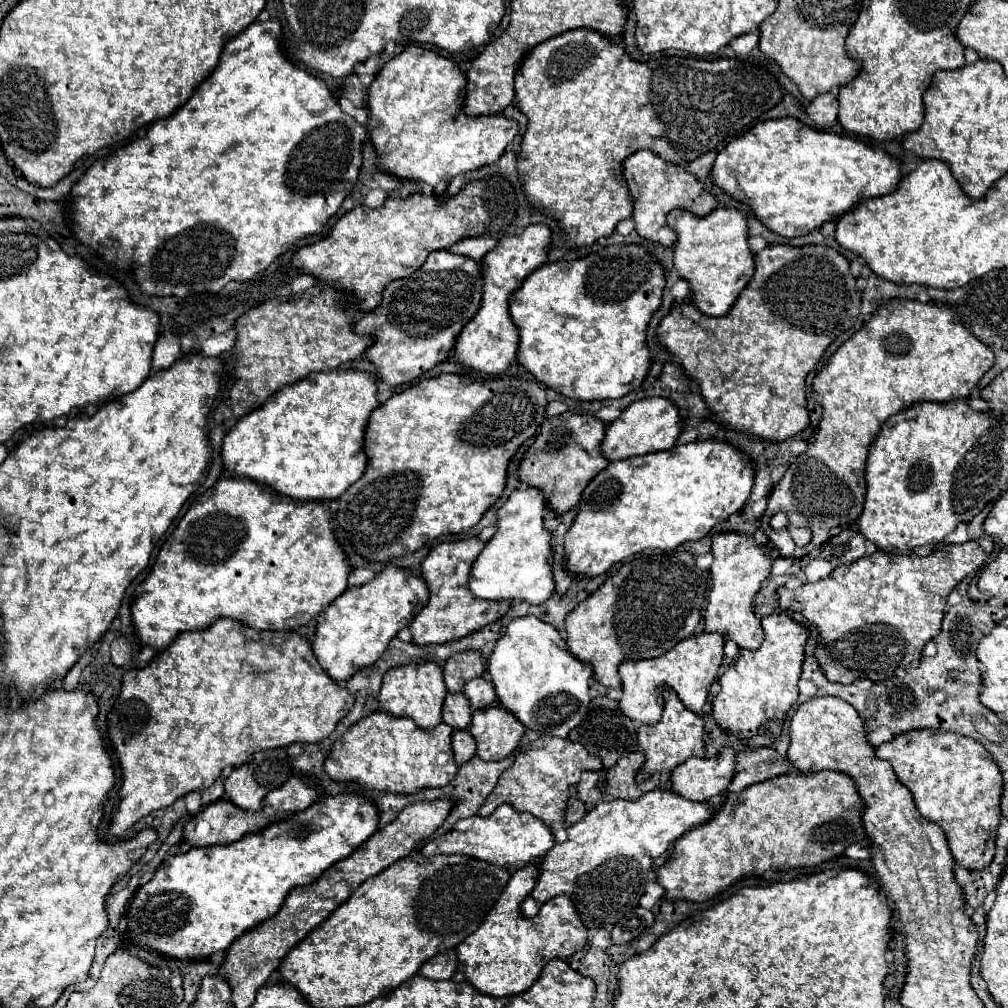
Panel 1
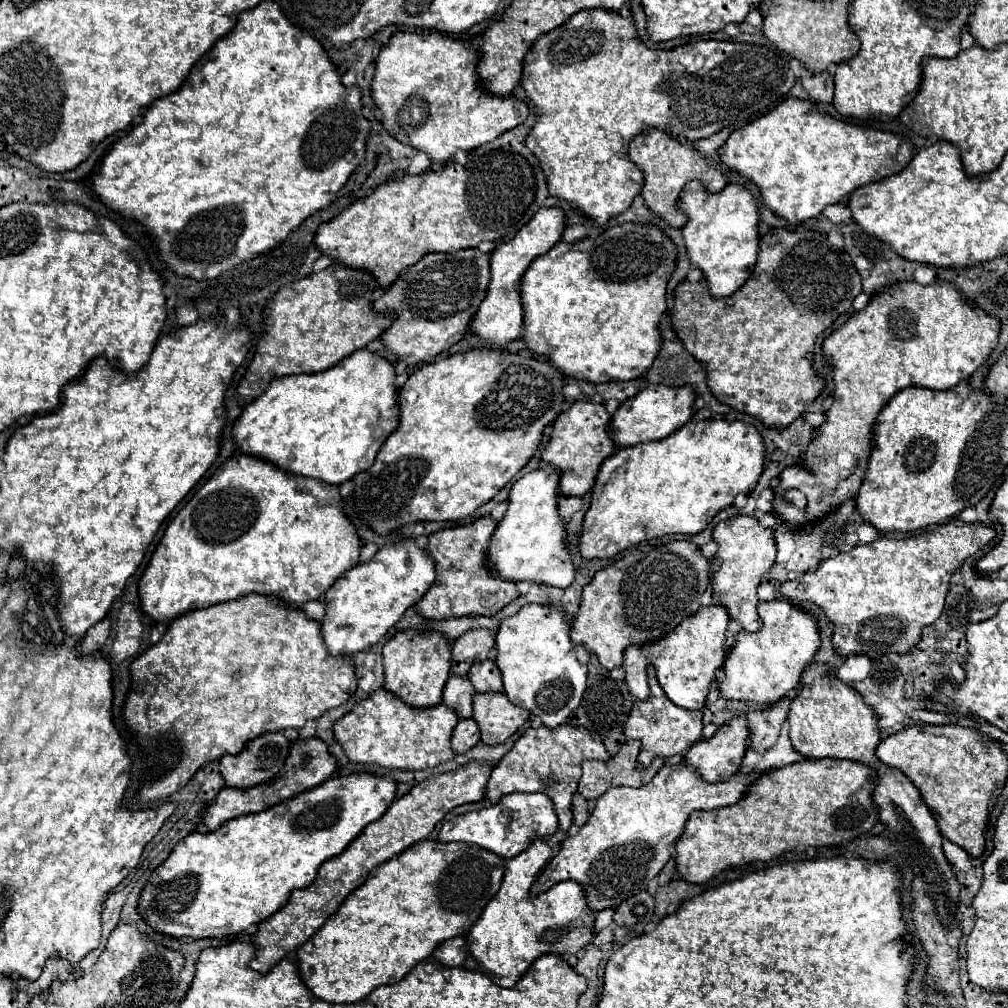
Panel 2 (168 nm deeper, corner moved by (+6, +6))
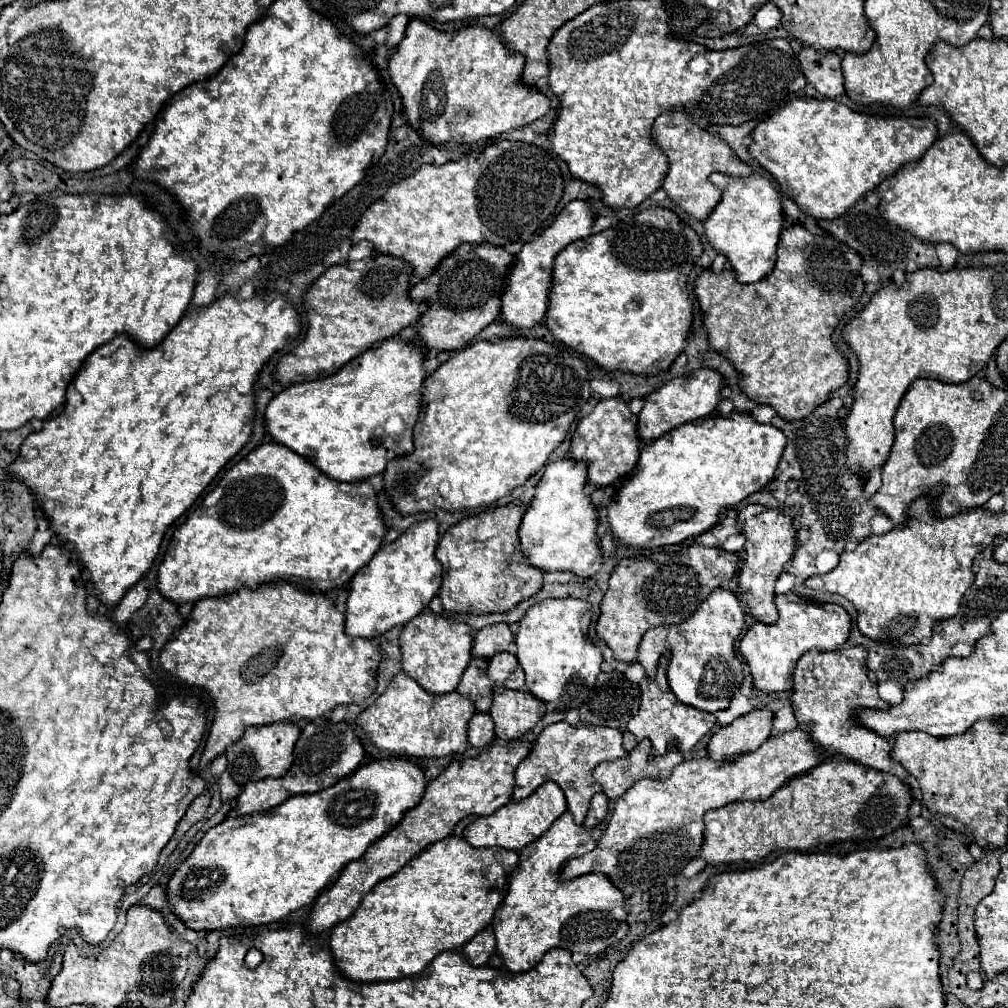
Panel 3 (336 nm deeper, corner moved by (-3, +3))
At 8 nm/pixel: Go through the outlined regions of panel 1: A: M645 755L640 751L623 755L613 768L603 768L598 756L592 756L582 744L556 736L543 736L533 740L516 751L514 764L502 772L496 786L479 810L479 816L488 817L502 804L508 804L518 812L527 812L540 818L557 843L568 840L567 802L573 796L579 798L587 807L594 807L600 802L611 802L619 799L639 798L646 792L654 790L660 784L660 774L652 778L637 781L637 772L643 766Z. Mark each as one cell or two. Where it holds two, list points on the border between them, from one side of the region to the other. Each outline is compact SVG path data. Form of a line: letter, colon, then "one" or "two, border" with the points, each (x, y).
A: two, border (603, 768), (583, 771), (580, 774), (579, 780), (571, 788), (572, 795)

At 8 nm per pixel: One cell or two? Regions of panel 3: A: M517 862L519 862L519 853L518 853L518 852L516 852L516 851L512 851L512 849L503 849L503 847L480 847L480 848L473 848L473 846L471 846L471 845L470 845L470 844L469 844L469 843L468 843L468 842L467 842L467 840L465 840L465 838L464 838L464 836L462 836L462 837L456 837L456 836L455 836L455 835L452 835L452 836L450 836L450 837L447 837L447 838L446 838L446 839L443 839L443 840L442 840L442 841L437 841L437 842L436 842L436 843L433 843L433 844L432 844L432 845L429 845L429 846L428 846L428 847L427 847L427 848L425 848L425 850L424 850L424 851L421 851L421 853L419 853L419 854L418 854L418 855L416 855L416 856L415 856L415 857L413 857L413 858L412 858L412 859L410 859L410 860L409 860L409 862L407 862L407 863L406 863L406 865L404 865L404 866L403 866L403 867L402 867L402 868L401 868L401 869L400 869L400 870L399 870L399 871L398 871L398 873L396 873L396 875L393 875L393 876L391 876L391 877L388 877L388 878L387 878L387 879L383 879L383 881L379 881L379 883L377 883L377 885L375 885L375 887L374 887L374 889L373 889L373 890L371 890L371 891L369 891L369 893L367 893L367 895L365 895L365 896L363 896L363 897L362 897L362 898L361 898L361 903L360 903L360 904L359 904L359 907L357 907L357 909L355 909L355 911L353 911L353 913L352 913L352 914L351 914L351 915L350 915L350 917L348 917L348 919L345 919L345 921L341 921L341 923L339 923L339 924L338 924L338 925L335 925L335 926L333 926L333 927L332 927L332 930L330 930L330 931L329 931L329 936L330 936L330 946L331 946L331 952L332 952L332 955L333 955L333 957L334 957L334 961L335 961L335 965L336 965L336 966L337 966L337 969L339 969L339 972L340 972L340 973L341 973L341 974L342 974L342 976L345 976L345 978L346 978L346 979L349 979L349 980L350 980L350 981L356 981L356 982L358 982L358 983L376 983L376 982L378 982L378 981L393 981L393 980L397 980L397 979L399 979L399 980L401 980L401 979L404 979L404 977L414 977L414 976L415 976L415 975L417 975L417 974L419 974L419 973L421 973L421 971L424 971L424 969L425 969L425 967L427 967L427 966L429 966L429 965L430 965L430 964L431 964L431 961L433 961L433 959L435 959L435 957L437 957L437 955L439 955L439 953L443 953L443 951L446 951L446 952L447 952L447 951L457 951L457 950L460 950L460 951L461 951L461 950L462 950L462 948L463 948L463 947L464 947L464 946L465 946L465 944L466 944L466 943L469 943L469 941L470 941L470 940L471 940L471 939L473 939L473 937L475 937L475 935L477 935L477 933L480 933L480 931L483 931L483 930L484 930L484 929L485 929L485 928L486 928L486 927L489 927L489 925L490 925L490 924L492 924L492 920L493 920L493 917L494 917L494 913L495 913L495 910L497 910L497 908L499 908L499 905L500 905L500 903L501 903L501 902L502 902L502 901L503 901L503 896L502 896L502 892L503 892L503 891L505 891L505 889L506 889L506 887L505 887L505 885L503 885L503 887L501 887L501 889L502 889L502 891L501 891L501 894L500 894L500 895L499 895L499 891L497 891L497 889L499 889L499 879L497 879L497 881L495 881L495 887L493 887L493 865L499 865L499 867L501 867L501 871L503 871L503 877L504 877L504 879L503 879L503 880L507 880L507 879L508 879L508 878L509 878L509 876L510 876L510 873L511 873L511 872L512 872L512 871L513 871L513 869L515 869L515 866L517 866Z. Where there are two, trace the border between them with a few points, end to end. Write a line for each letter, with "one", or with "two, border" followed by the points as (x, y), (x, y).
A: one

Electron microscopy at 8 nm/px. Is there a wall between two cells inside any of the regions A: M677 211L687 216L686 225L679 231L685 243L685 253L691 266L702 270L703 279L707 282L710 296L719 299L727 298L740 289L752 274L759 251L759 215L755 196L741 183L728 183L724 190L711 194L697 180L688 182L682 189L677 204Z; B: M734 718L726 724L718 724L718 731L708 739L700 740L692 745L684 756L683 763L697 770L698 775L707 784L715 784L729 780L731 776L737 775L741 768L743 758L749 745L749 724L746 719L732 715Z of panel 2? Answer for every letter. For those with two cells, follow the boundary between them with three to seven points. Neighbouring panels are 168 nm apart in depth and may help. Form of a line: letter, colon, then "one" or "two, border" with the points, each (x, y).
A: one
B: one

